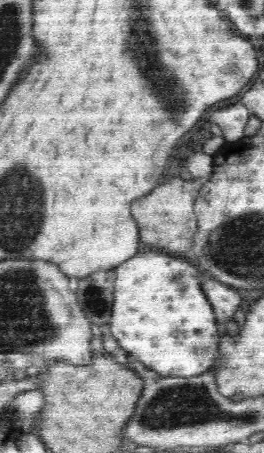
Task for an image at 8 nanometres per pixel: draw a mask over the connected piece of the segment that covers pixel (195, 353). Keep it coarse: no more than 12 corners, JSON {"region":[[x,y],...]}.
{"region":[[188,261],[116,267],[108,329],[166,377],[218,358],[217,319]]}

